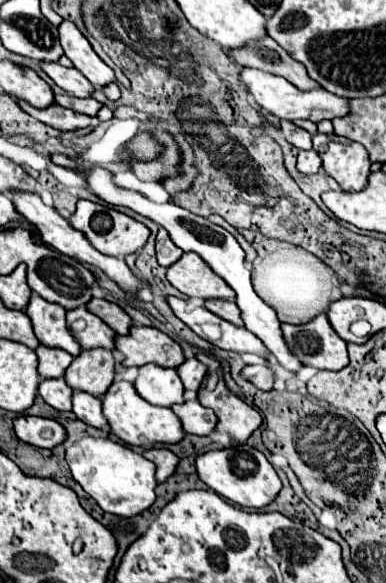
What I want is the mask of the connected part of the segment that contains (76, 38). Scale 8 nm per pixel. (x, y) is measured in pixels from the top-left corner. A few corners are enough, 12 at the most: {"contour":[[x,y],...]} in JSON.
{"contour":[[71,21],[59,25],[65,55],[93,87],[115,81],[113,69]]}

